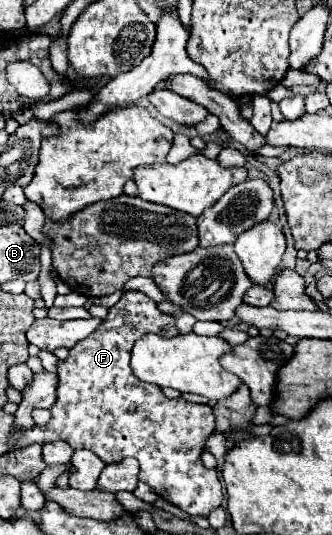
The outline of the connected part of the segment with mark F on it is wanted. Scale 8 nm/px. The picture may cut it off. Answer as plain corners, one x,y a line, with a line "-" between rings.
128,291
122,299
110,309
108,317
100,323
100,327
88,335
84,341
76,343
70,349
70,357
60,363
60,383
58,383
58,399
54,403
52,421
46,427
36,427
18,439
16,447
26,447
32,443
54,443
66,441
72,449
90,449
104,463
116,463
126,457
134,457
140,463
140,481
148,483
154,493
172,505
180,507
188,515
208,517
216,507
222,505
222,483
216,475
216,469
206,469
200,461
202,451
206,449
206,441
214,431
214,413
210,405
188,403
184,399
168,399
158,385
142,383
130,369
130,351
146,333
158,333
164,337
176,337
178,329
174,319
162,311
158,311
156,303
140,291

